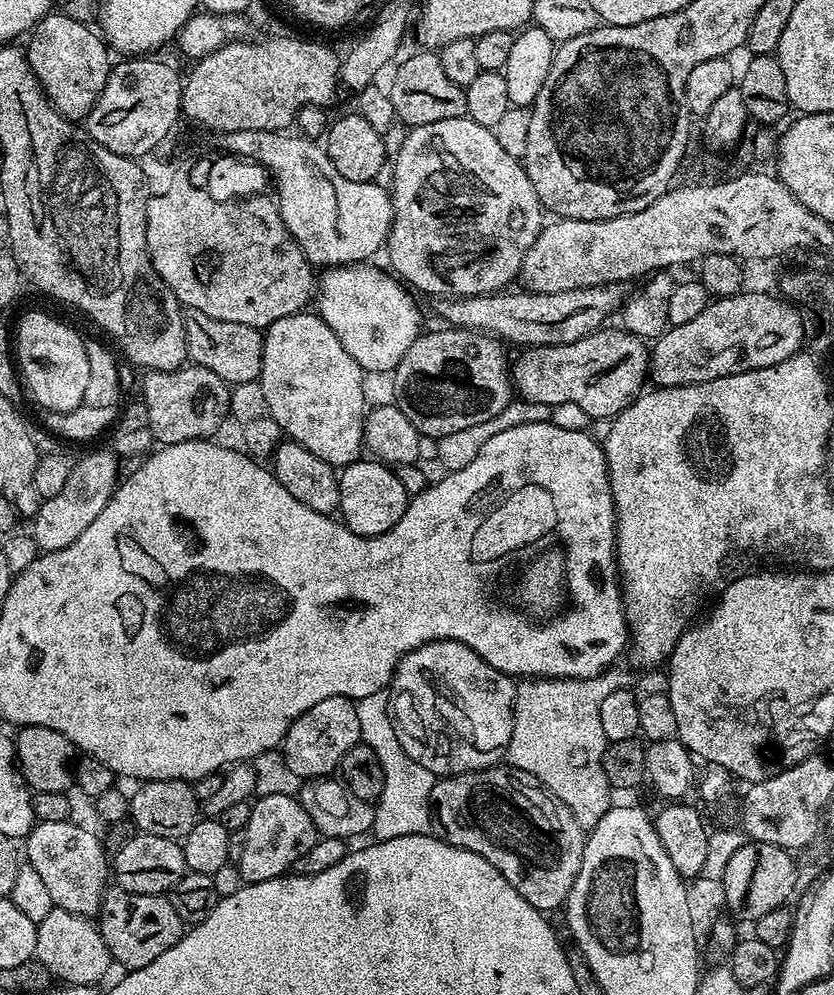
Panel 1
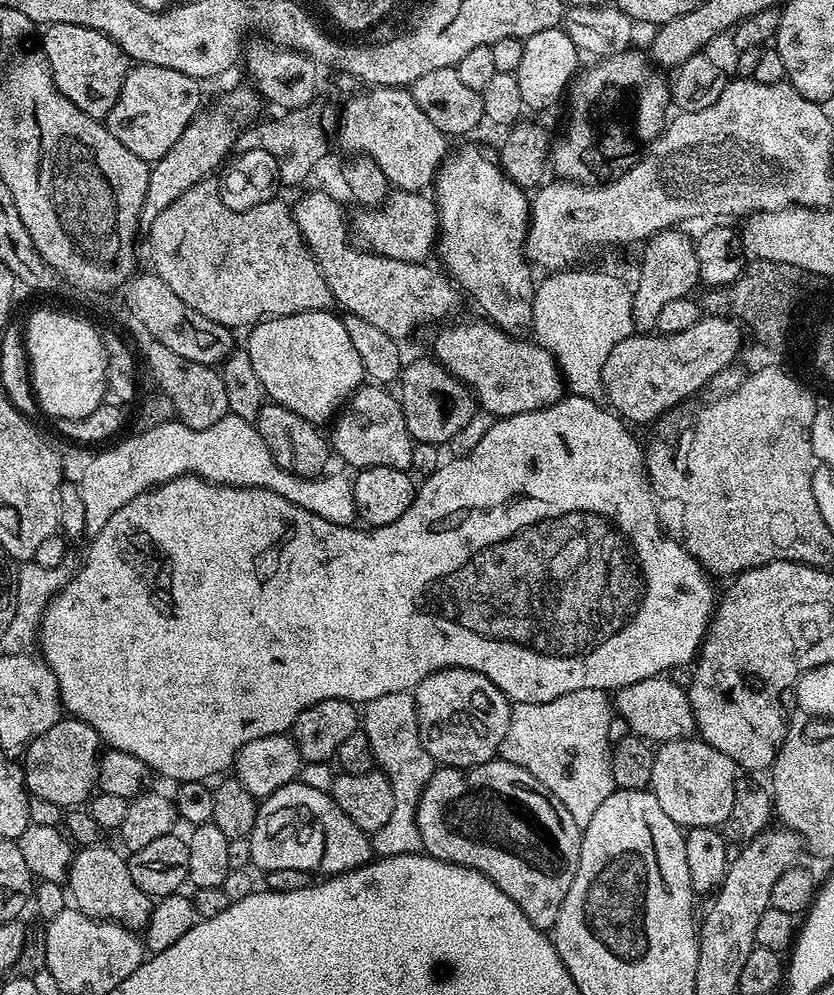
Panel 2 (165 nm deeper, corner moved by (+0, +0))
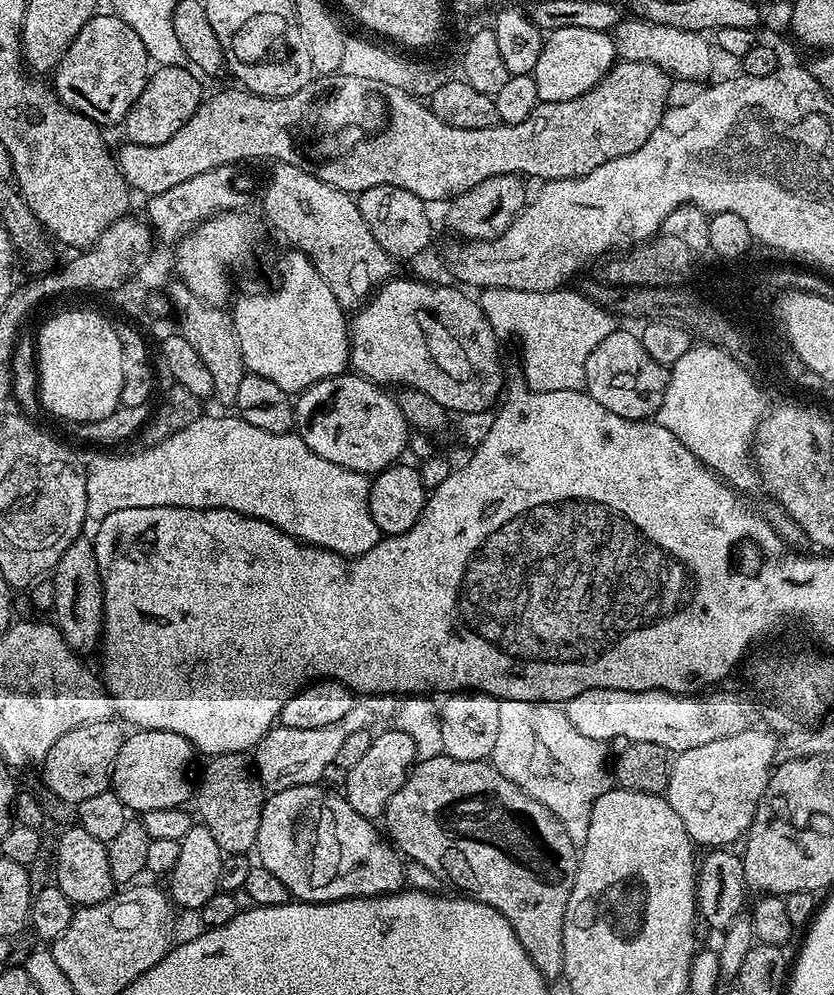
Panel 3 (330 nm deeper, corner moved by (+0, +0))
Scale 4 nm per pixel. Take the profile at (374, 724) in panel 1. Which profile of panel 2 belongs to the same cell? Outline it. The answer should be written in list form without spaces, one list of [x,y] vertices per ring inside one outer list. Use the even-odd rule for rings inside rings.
[[[399,691],[367,701],[362,710],[362,731],[368,737],[371,749],[374,750],[376,765],[390,782],[394,795],[393,813],[390,814],[389,821],[382,829],[371,833],[373,853],[381,857],[421,852],[424,843],[418,831],[417,804],[421,800],[426,782],[435,772],[436,763],[433,756],[421,746],[415,695],[412,692]]]

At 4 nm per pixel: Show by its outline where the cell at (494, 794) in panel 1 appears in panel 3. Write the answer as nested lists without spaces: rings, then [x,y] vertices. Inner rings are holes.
[[[441,755],[429,760],[421,760],[409,771],[408,778],[398,790],[398,794],[394,794],[394,798],[390,798],[382,817],[382,824],[388,827],[387,839],[409,861],[421,863],[422,866],[432,871],[443,882],[447,882],[449,885],[452,883],[456,887],[453,889],[459,890],[463,895],[482,902],[486,906],[494,906],[494,910],[498,910],[498,914],[502,914],[502,918],[506,918],[510,922],[518,942],[522,942],[526,954],[530,954],[534,966],[538,966],[538,970],[543,976],[553,978],[552,976],[559,977],[563,973],[562,930],[564,929],[566,902],[570,902],[570,894],[574,890],[574,878],[576,877],[576,865],[578,863],[578,845],[570,838],[570,834],[566,834],[566,826],[562,826],[562,822],[558,822],[556,815],[550,810],[546,810],[546,806],[542,806],[542,802],[530,798],[530,794],[526,794],[518,785],[510,782],[510,778],[502,778],[502,774],[498,774],[498,770],[491,762],[483,760],[462,762],[461,760]]]

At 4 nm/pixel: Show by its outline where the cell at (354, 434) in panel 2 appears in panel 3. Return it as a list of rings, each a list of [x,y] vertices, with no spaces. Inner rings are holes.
[[[345,374],[314,382],[314,386],[295,397],[294,431],[302,438],[302,442],[306,442],[306,446],[310,446],[310,450],[314,450],[314,454],[318,454],[318,458],[326,458],[326,462],[334,462],[334,466],[365,474],[383,472],[403,457],[400,455],[406,452],[410,444],[410,429],[406,418],[395,399],[384,392],[387,391],[381,385],[373,384],[359,374]]]

